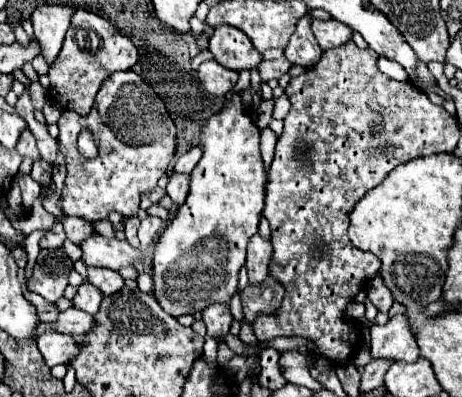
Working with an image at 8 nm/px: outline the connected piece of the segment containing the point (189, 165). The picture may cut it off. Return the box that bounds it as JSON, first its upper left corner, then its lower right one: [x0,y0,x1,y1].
[173,147,201,173]

